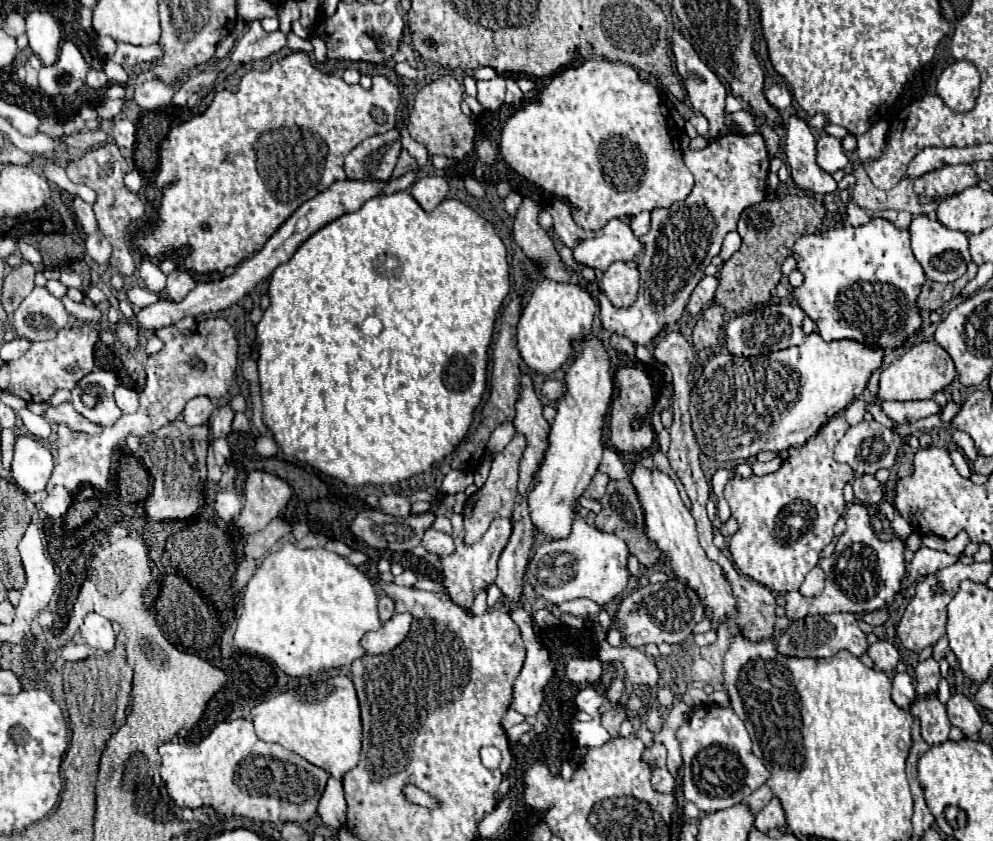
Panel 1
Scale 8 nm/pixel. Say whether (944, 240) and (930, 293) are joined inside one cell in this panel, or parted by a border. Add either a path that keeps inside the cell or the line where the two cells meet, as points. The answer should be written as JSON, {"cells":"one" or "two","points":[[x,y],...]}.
{"cells":"two","points":[[926,279],[942,284],[954,283],[967,272],[967,267],[972,262]]}

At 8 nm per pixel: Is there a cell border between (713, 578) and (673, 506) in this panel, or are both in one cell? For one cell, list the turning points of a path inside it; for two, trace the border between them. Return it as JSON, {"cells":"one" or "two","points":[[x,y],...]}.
{"cells":"one","points":[[695,563]]}

